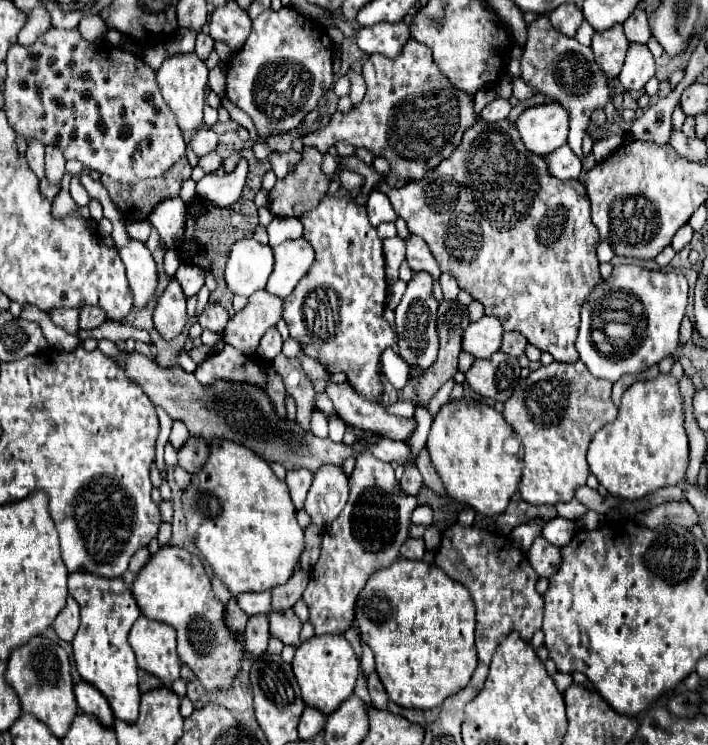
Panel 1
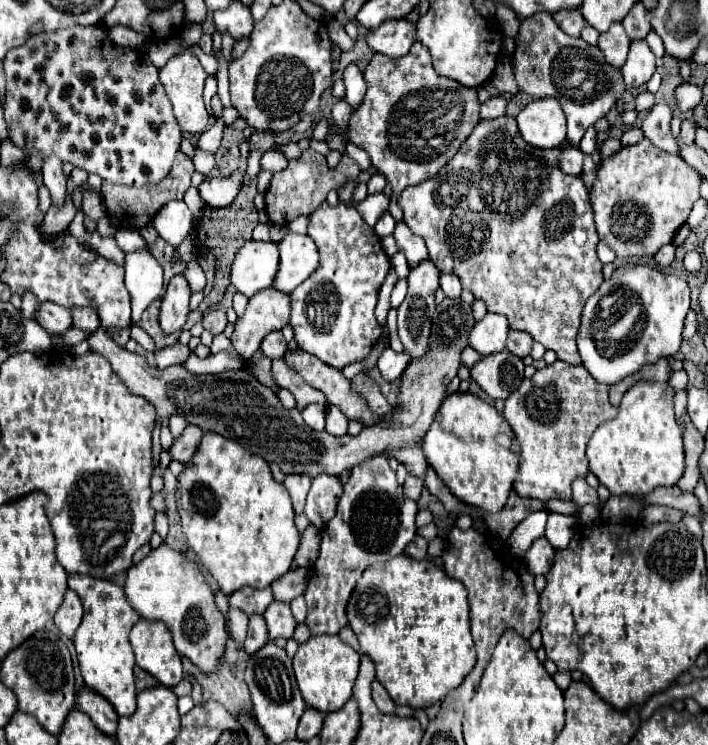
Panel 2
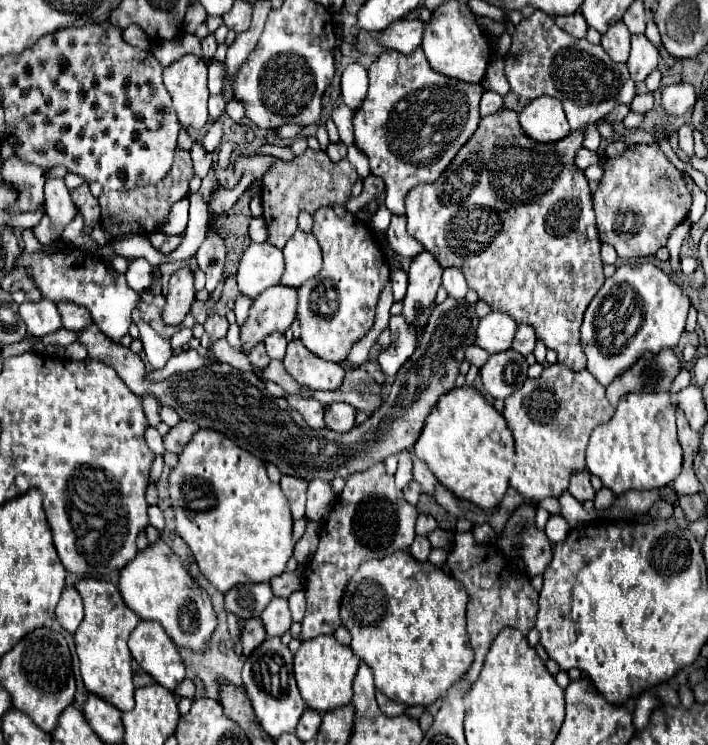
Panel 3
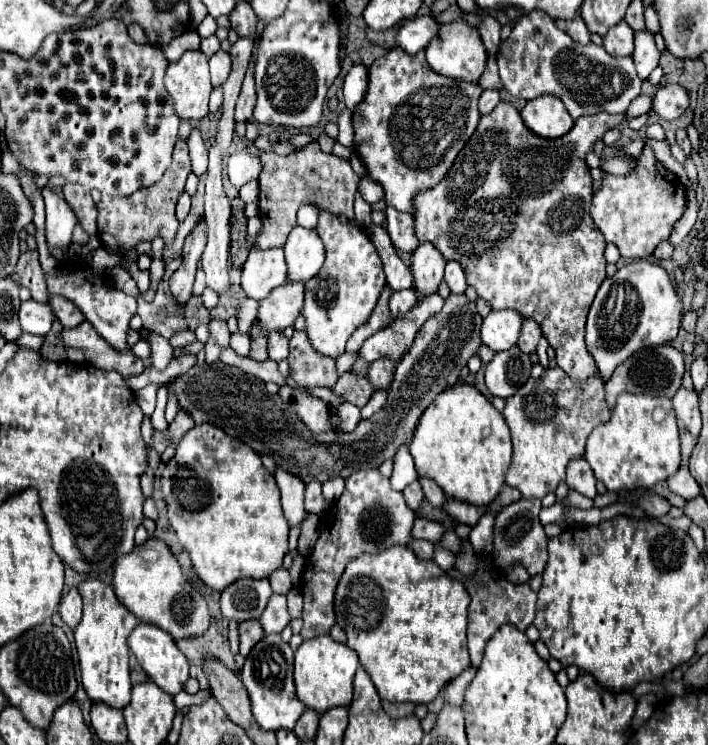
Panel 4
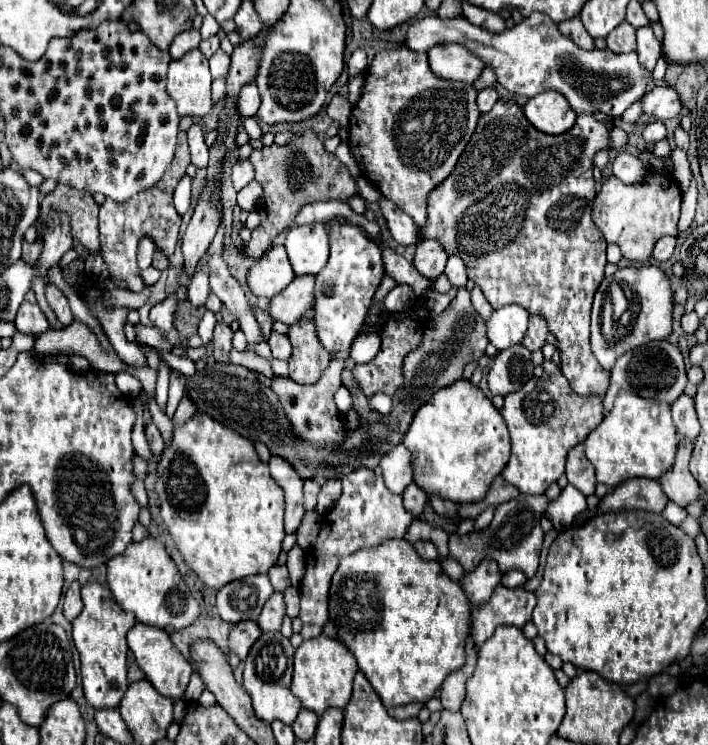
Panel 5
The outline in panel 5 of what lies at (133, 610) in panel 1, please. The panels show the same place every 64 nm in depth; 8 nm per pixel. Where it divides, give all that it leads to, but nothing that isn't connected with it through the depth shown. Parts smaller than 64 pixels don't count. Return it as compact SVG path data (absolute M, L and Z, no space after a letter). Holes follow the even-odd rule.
M98 582L84 584L82 586L82 602L84 610L80 616L72 622L72 636L74 644L80 652L82 662L82 684L84 684L84 696L94 708L118 708L120 700L128 688L126 672L126 634L136 624L136 616L132 612L126 612L118 606L108 586L102 586Z

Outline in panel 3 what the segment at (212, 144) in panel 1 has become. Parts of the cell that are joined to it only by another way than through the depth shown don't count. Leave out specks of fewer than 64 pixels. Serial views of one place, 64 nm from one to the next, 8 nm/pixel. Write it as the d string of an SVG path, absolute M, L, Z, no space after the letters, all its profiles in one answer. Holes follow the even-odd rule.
M216 120L216 122L210 126L210 130L206 132L206 136L204 136L204 140L202 140L202 146L204 146L208 152L216 152L218 146L220 146L220 142L222 142L222 134L224 134L222 122Z

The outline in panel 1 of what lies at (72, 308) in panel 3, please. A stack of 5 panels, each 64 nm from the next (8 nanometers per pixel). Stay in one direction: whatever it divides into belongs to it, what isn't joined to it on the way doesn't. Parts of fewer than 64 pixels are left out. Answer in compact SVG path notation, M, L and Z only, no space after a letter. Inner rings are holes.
M86 306L80 310L80 328L82 330L94 330L100 324L104 324L108 320L106 312L102 312L102 308L94 308L94 306Z

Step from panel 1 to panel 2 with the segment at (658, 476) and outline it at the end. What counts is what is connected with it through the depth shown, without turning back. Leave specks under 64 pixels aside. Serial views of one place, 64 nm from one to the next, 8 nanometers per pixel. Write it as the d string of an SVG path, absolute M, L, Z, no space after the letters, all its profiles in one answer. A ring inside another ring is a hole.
M638 382L624 396L618 416L596 428L588 442L590 472L614 496L642 498L660 486L674 486L684 474L682 428L674 416L674 388L668 382Z

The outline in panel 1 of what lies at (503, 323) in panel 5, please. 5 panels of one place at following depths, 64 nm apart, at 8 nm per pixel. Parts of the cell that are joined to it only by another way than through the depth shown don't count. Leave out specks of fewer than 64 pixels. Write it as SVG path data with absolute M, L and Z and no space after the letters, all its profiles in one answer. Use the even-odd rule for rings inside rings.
M482 316L478 322L472 322L462 336L462 350L474 358L490 358L500 350L502 342L502 322L492 316Z

